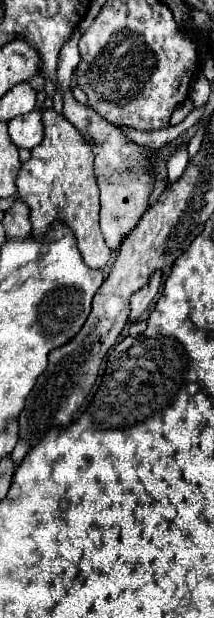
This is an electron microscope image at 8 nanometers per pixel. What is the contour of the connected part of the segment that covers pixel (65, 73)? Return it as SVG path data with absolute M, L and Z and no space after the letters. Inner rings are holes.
M75 31L75 35L65 43L65 47L59 53L59 69L57 69L57 77L59 77L59 87L67 89L71 83L71 75L79 63L79 49L77 49L77 41L79 41L79 31Z

